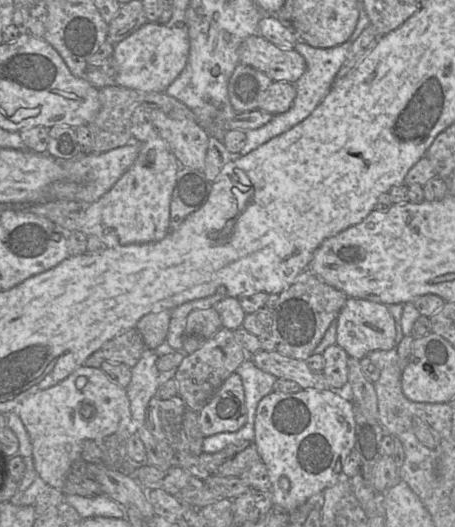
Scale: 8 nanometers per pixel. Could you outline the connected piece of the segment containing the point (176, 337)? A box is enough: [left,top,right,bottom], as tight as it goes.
[166,292,226,354]

